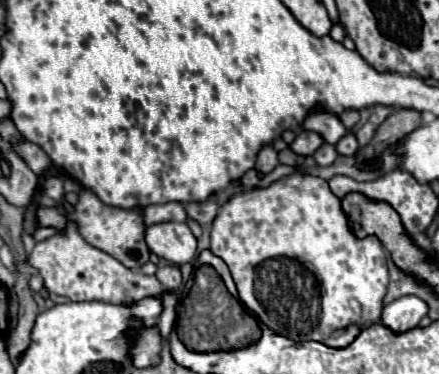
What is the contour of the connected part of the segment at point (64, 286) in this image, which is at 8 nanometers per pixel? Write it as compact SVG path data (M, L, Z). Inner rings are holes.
M69 223L65 233L53 235L35 245L29 253L29 263L43 275L45 289L49 293L69 297L71 301L107 301L107 303L133 303L147 295L161 295L163 285L159 279L149 277L141 271L123 267L111 255L95 249L77 233L75 225Z

